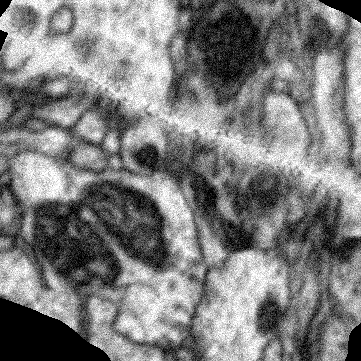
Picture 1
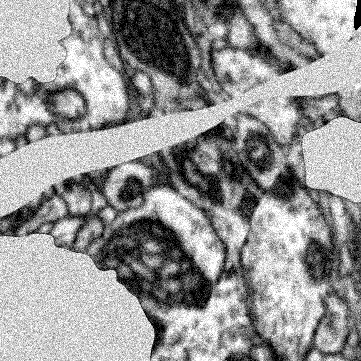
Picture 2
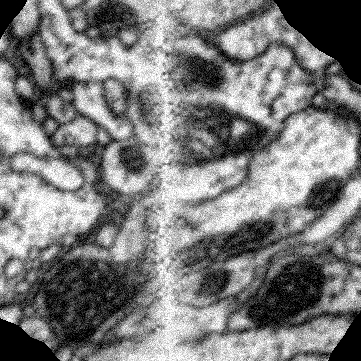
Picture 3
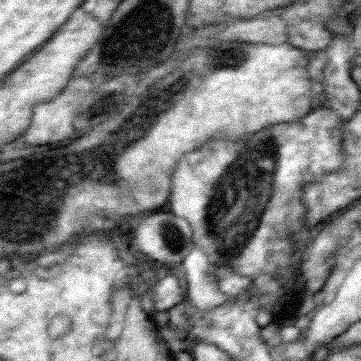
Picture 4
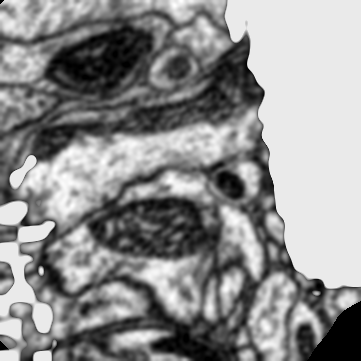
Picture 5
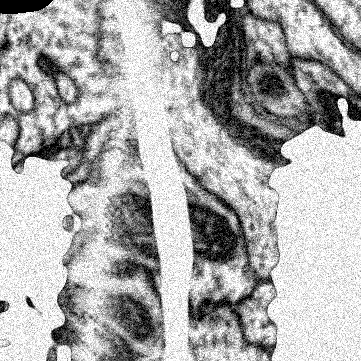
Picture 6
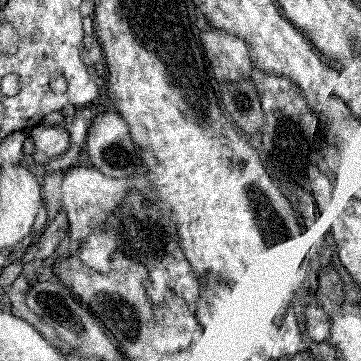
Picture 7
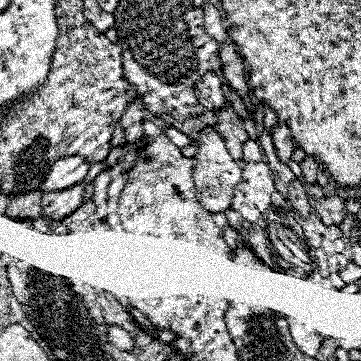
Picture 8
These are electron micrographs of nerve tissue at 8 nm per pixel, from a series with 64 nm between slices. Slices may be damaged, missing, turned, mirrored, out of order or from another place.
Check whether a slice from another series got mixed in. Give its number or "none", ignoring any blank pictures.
8

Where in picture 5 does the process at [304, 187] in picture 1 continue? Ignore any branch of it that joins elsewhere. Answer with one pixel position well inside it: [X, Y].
[205, 41]

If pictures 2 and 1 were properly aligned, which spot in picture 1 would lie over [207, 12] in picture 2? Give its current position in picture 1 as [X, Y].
[285, 46]

